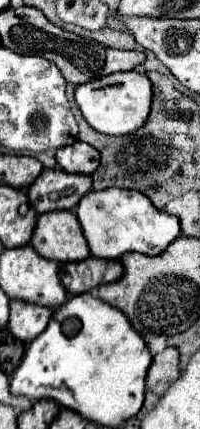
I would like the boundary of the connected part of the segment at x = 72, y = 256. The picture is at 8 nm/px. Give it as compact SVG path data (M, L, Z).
M54 210L40 214L30 244L44 258L58 262L76 262L90 256L90 248L82 234L80 222L72 210Z

